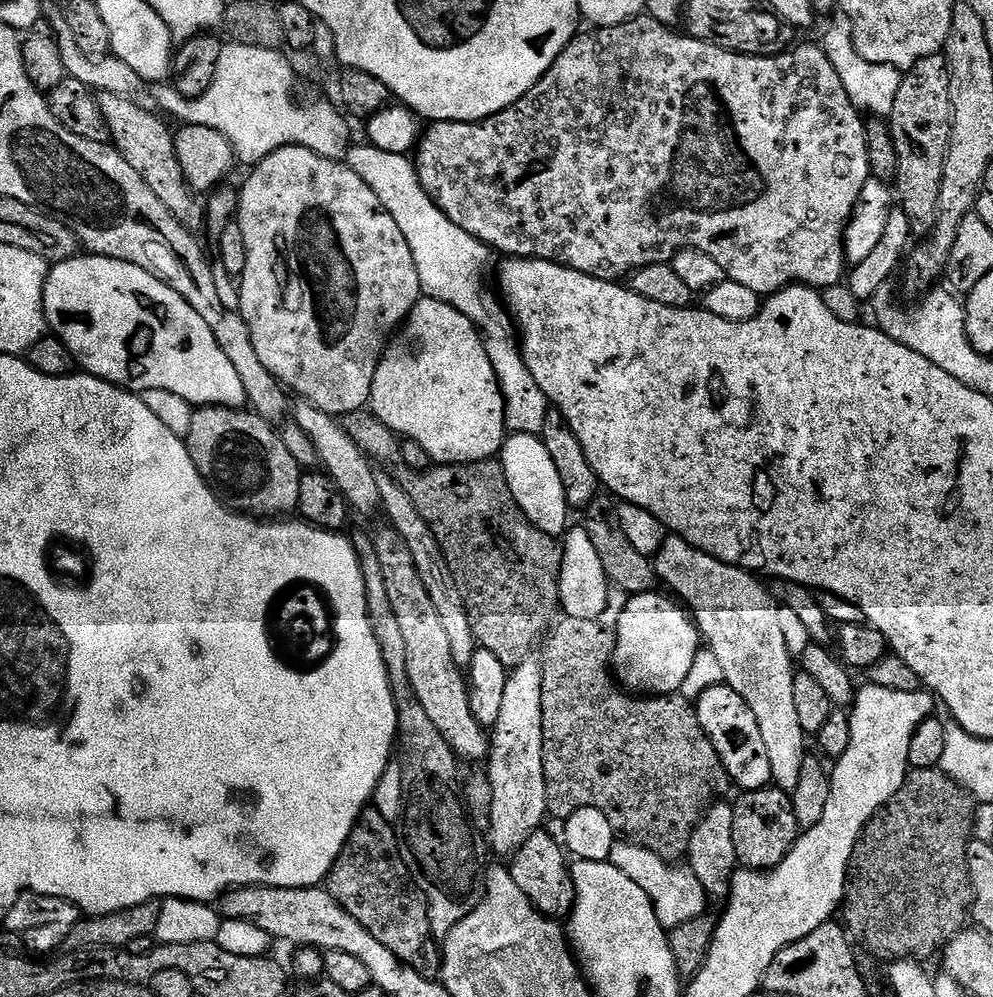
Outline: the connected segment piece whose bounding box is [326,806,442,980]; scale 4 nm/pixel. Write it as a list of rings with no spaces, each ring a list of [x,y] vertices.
[[[369,806],[360,813],[350,838],[338,854],[326,877],[326,887],[332,897],[353,916],[386,950],[390,950],[428,980],[436,980],[442,972],[442,960],[433,943],[428,904],[412,881],[408,864],[404,861],[398,832],[376,807]]]

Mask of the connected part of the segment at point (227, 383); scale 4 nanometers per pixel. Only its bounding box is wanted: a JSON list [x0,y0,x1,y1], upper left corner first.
[44,254,248,408]

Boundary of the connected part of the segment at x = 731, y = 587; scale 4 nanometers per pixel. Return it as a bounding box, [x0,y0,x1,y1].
[654,535,806,794]

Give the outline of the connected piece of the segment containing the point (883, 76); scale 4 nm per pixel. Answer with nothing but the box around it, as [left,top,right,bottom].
[822,12,903,118]

